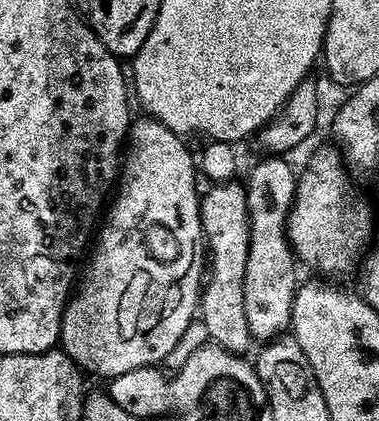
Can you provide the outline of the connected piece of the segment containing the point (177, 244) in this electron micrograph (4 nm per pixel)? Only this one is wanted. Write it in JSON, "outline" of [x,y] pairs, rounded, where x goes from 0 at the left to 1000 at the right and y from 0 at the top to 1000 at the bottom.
{"outline":[[[369,271],[369,278],[346,287],[332,325],[332,349],[322,361],[322,387],[311,411],[311,444],[303,449],[306,477],[288,482],[280,494],[280,511],[261,534],[248,561],[248,577],[227,608],[227,625],[216,637],[216,653],[206,665],[206,682],[187,696],[185,710],[169,727],[169,753],[158,767],[156,824],[179,843],[198,865],[224,886],[245,884],[253,893],[319,893],[343,879],[412,869],[433,855],[464,827],[464,815],[485,798],[485,786],[496,779],[507,751],[520,748],[522,715],[533,691],[533,646],[517,639],[517,587],[530,587],[533,553],[528,549],[528,468],[530,458],[517,456],[517,418],[522,399],[512,387],[512,371],[496,363],[496,352],[483,342],[478,325],[459,311],[438,302],[427,290],[417,290],[409,276]]]}

